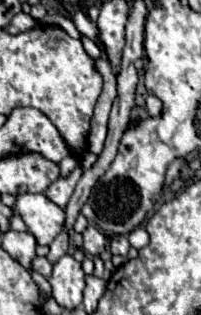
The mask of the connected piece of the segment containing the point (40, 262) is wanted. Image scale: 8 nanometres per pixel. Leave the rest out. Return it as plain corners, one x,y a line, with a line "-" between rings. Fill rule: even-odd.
35,257
35,261
31,261
31,271
41,273
43,277
49,277
51,275
51,267
53,265
45,257

